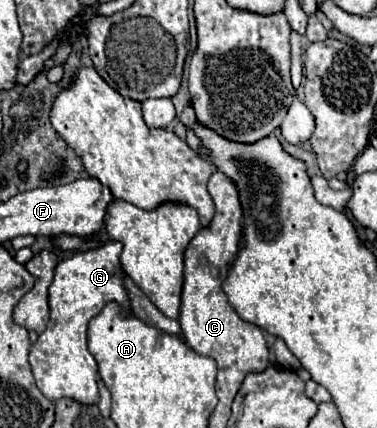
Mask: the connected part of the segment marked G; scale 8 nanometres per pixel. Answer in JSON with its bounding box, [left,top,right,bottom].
[29,242,129,404]

